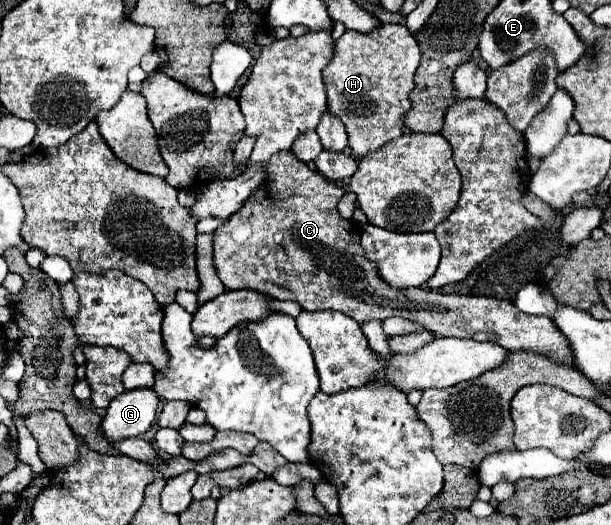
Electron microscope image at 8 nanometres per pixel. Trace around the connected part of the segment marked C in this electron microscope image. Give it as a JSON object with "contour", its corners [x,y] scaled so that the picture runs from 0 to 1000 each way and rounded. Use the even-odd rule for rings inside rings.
{"contour":[[[460,286],[457,293],[444,297],[434,312],[430,312],[430,328],[434,328],[434,343],[430,350],[411,370],[411,377],[404,377],[404,385],[398,385],[398,396],[391,404],[385,404],[365,430],[358,430],[352,442],[349,442],[349,495],[352,495],[352,514],[362,530],[362,537],[372,545],[372,552],[394,552],[394,549],[404,549],[404,552],[417,552],[417,556],[427,556],[427,560],[437,560],[444,568],[453,568],[453,571],[483,571],[493,579],[496,590],[552,590],[552,594],[561,594],[568,602],[574,602],[578,610],[584,610],[588,617],[601,613],[601,610],[630,610],[630,606],[640,606],[640,602],[656,602],[656,606],[666,606],[666,610],[679,610],[692,621],[699,621],[699,629],[712,632],[715,640],[745,640],[745,644],[771,644],[771,648],[784,648],[784,651],[810,651],[836,670],[876,670],[876,674],[889,674],[895,682],[905,682],[905,690],[935,690],[935,697],[941,697],[941,674],[938,674],[938,663],[935,663],[935,651],[931,644],[921,644],[921,632],[895,606],[895,602],[866,602],[866,598],[856,598],[840,575],[833,571],[817,571],[817,568],[800,568],[800,564],[755,564],[755,560],[718,560],[718,556],[709,556],[709,552],[696,552],[696,549],[663,549],[663,552],[646,552],[640,545],[633,545],[620,522],[617,522],[617,510],[601,499],[597,491],[597,480],[588,465],[588,450],[591,450],[591,438],[581,423],[574,419],[561,419],[555,408],[552,408],[552,385],[555,377],[565,370],[561,358],[555,358],[552,350],[545,347],[535,347],[522,328],[509,324],[499,309],[493,309],[476,286]]]}

